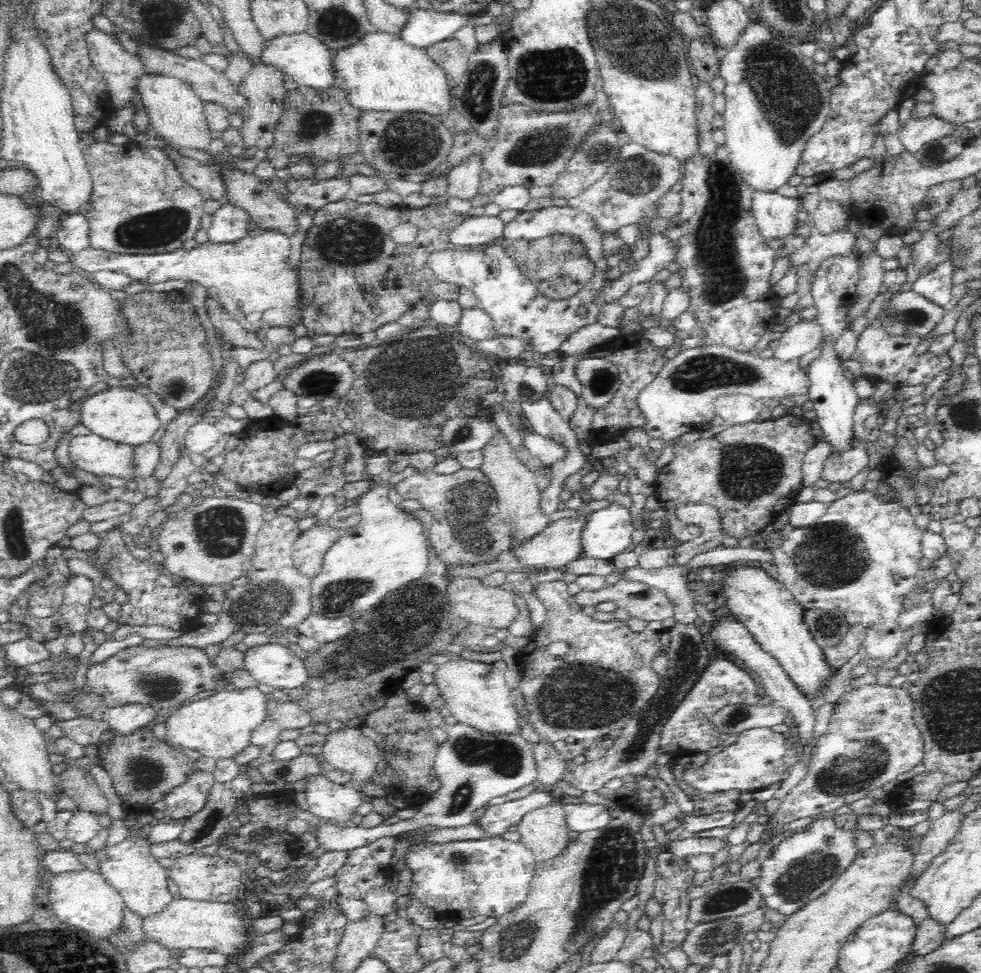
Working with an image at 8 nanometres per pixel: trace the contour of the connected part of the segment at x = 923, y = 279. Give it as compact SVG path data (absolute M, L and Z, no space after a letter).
M945 261L938 264L932 272L918 277L911 290L932 301L932 304L943 307L952 299L953 276L952 263Z

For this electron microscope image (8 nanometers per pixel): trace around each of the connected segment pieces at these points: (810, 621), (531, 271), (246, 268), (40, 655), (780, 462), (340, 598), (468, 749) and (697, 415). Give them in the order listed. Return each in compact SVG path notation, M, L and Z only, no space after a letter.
M805 610L805 623L813 639L822 649L836 646L851 627L842 611Z
M556 234L533 242L502 238L502 248L517 263L518 274L526 276L544 297L562 300L578 293L595 272L589 250L578 238Z
M264 230L258 236L244 236L224 244L198 244L192 250L183 247L164 254L117 254L86 248L71 254L74 272L92 276L102 270L126 274L132 281L151 286L170 280L184 280L200 284L222 306L222 310L246 331L262 334L274 327L296 324L296 310L300 310L299 270L288 265L291 254L290 238L282 231Z
M30 636L5 644L1 648L7 666L18 671L24 671L26 666L32 666L36 662L44 662L51 656L44 642L33 640Z
M785 414L779 418L770 418L763 422L749 422L743 425L727 425L714 438L700 438L695 441L678 441L673 445L674 457L662 467L653 484L655 496L660 506L669 515L665 524L669 525L674 539L686 542L696 538L701 529L676 518L676 508L680 504L707 504L722 517L722 527L727 535L743 538L758 534L767 525L774 523L780 514L792 503L796 502L803 487L802 465L806 452L817 440L810 434L812 422L804 415Z
M376 481L368 492L356 498L362 522L345 532L323 556L321 569L310 579L311 598L310 608L314 614L324 618L342 618L350 614L362 613L371 607L380 604L386 596L400 586L420 578L426 574L428 567L429 542L426 539L422 523L414 516L409 516L406 511L388 499L390 485Z
M456 724L444 726L446 740L437 751L438 761L434 772L440 779L440 788L419 806L416 815L410 820L401 820L396 824L376 826L374 828L340 828L327 822L318 822L317 847L328 852L351 851L361 846L368 846L382 837L397 837L404 832L417 829L459 828L477 823L475 813L492 798L500 798L508 786L519 789L530 783L536 783L537 767L535 745L524 740L521 734L487 734L473 727Z
M699 346L681 350L678 356L668 359L656 378L640 391L637 405L647 420L644 429L650 437L669 441L717 421L711 406L720 395L748 395L766 401L791 399L795 394L807 394L808 387L806 369L796 361L782 362L773 357L762 358L755 352L738 352L720 346Z

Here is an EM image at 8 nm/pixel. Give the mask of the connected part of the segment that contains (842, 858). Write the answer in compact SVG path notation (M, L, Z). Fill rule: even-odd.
M821 818L815 820L814 822L812 822L812 824L810 824L810 826L802 829L800 832L798 831L792 836L779 842L778 845L775 846L772 854L761 864L760 874L758 877L758 880L760 880L760 882L756 887L758 889L758 892L762 895L762 905L768 908L768 910L780 912L782 916L786 916L786 918L788 918L795 912L798 912L804 905L807 905L808 902L814 900L815 898L818 898L823 892L826 892L826 890L828 890L830 886L832 886L836 882L838 876L840 876L840 874L842 874L842 872L844 872L844 870L846 870L846 868L848 868L848 866L852 864L852 861L854 860L854 857L858 852L858 850L856 850L854 846L854 838L856 838L855 830L852 830L852 832L850 832L848 830L838 828L833 819Z

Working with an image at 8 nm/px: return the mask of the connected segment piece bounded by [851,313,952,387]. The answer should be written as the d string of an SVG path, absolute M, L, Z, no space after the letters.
M881 313L872 324L866 325L866 329L858 338L856 350L851 358L860 362L862 376L870 379L874 384L892 382L896 387L918 384L926 386L939 372L950 368L952 362L947 356L930 355L930 352L920 356L915 355L916 348L921 344L923 338L890 337L881 329L880 316Z

